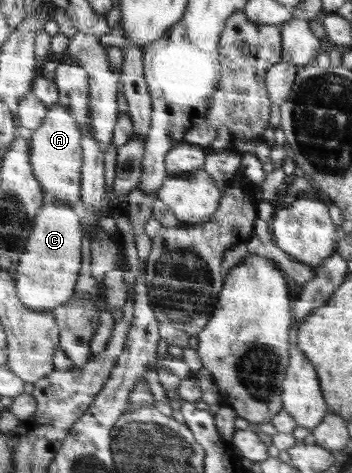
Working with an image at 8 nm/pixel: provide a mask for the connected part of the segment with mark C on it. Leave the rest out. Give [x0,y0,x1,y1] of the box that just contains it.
[16,203,83,311]

